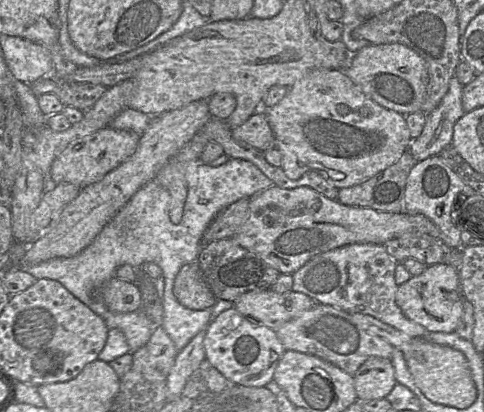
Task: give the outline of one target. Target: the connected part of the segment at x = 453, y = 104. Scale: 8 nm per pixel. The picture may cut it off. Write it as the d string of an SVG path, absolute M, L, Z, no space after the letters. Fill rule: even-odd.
M452 77L448 91L439 105L426 115L422 133L408 147L408 151L418 162L439 155L451 144L454 125L465 114L462 91L463 86L457 77Z

